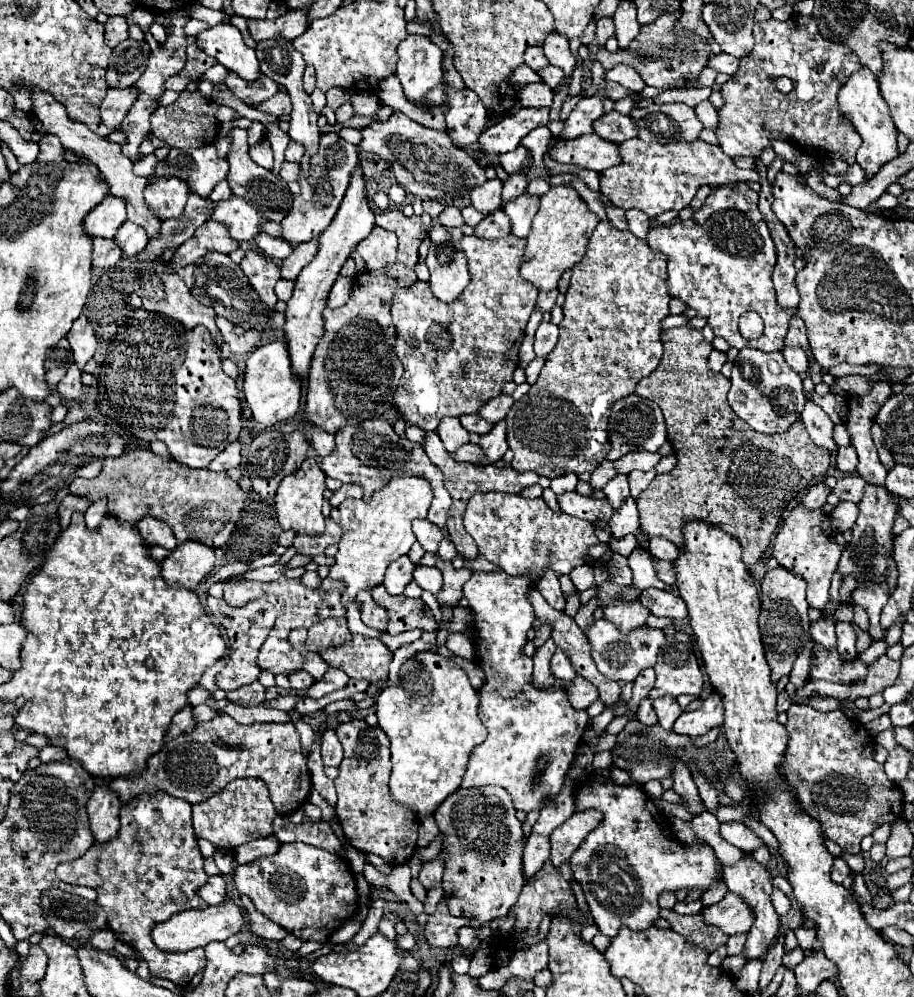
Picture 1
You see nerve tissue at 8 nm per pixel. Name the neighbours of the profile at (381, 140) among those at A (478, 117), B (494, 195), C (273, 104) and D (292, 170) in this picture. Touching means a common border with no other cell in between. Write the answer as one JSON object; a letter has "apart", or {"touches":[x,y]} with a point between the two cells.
{"A":{"touches":[453,141]},"B":{"touches":[475,186]},"C":"apart","D":"apart"}

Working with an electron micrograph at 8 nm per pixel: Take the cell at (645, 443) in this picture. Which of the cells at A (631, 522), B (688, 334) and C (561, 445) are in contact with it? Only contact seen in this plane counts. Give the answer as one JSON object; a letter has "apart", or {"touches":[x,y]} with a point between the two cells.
{"A":"apart","B":{"touches":[659,408]},"C":{"touches":[608,422]}}

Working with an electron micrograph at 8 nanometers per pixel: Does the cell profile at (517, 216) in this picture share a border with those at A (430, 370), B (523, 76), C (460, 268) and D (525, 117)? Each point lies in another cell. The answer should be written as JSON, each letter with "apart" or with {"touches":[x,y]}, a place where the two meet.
{"A":{"touches":[517,236]},"B":"apart","C":"apart","D":"apart"}

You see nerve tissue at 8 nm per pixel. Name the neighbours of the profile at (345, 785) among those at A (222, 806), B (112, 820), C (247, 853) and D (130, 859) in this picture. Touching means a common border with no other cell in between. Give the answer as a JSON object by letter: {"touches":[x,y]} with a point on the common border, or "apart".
{"A":"apart","B":"apart","C":"apart","D":"apart"}

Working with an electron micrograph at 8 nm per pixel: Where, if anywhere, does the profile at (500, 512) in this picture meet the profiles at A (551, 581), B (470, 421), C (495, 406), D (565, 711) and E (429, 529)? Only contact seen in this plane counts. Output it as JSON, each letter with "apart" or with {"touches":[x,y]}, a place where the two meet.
{"A":{"touches":[542,572]},"B":"apart","C":"apart","D":{"touches":[518,574]},"E":"apart"}

